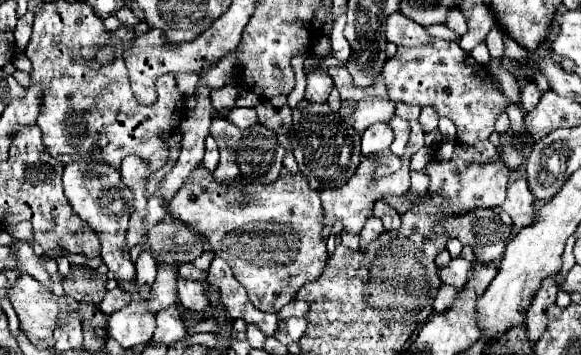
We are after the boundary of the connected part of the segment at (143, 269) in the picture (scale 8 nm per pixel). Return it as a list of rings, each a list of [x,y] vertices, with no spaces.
[[[147,236],[143,238],[143,252],[135,264],[137,268],[137,280],[139,284],[153,284],[155,280],[155,274],[157,274],[157,264],[155,264],[155,258],[153,254],[149,252],[149,246],[147,246]]]

